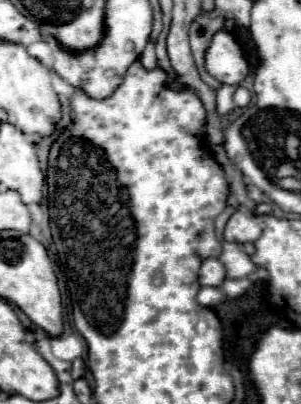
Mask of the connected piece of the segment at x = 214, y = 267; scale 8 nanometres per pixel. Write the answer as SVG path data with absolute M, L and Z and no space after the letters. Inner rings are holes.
M207 258L199 270L201 286L215 286L219 288L225 282L225 266L217 258Z

